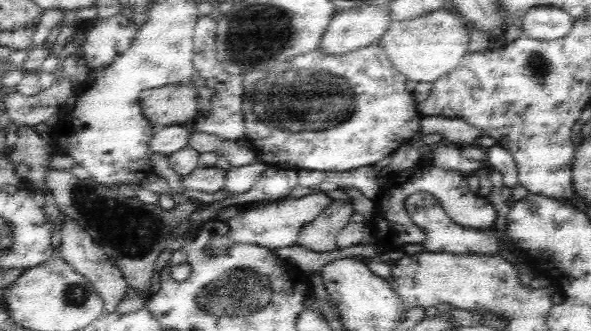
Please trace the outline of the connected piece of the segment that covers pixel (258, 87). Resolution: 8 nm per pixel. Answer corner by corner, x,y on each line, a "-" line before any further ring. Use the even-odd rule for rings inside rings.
377,44
347,54
336,55
325,54
321,49
317,49
304,55
297,55
288,61
277,63
274,67
245,73
241,77
244,88
244,103
242,104
244,115
243,135
250,143
251,149
255,151
256,160
263,162
265,167
287,167
297,171
351,171
351,169
357,169
357,167
374,165
377,161
390,157
398,147
411,142
414,136
420,132
423,116
414,101
413,92
407,91
405,77
395,69
386,57
385,51

